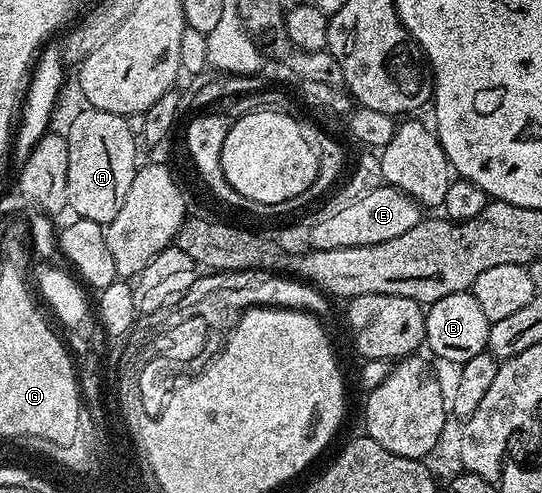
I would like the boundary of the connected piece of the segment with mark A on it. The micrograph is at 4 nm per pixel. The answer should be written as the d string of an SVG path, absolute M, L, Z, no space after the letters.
M87 107L72 123L70 132L65 136L67 142L67 194L69 199L67 201L68 207L73 208L72 215L82 220L90 220L99 225L106 225L111 222L111 218L115 218L115 214L119 214L119 206L123 206L123 198L127 198L127 190L131 190L131 182L135 178L137 169L139 167L139 159L137 160L137 144L139 145L138 137L134 136L129 128L129 121L124 116L119 114L111 114L107 110L99 110L98 108Z

